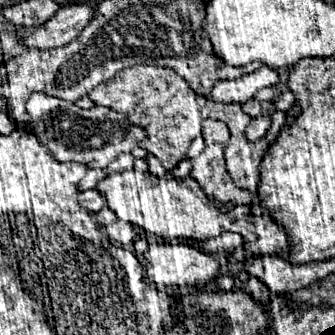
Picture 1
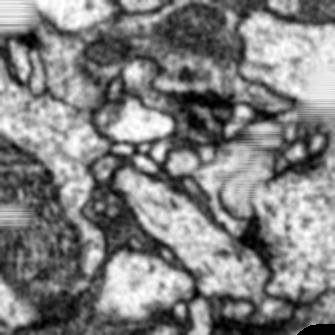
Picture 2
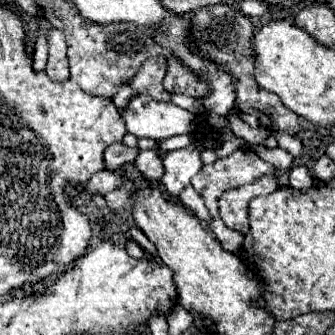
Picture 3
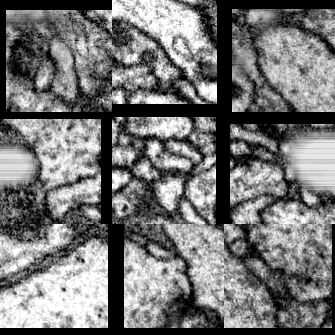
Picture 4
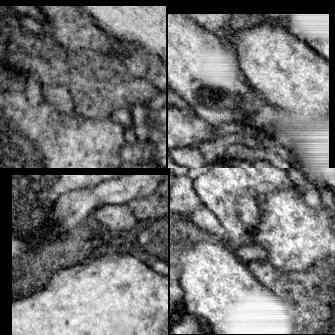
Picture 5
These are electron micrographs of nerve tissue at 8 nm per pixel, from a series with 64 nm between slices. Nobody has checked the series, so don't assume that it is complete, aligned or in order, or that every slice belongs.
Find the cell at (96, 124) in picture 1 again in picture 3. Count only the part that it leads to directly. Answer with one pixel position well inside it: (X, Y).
(145, 118)

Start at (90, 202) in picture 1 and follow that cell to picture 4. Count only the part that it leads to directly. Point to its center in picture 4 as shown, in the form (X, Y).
(118, 157)

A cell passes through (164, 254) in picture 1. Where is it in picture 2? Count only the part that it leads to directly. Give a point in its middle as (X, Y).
(136, 285)

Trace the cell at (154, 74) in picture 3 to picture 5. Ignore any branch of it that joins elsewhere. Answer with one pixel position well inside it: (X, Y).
(100, 87)

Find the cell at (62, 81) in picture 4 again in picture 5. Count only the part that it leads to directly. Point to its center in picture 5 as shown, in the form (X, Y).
(59, 96)

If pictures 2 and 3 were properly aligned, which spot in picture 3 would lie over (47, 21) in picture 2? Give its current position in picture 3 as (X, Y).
(73, 3)

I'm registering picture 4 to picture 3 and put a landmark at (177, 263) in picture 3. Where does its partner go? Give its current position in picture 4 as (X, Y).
(188, 255)

